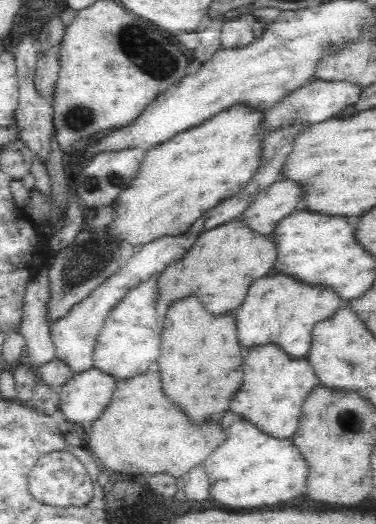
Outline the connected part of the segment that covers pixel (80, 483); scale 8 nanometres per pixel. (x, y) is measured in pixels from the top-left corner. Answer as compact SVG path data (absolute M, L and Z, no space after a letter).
M67 451L51 452L41 456L28 474L27 487L31 496L41 505L55 508L83 507L95 496L95 484L84 464Z

